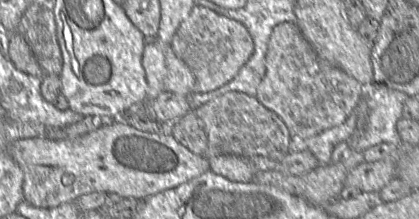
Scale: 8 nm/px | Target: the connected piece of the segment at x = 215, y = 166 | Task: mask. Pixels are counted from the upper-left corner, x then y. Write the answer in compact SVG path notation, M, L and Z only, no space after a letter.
M220 155L209 159L210 170L230 181L252 182L257 171L251 159L237 155Z

